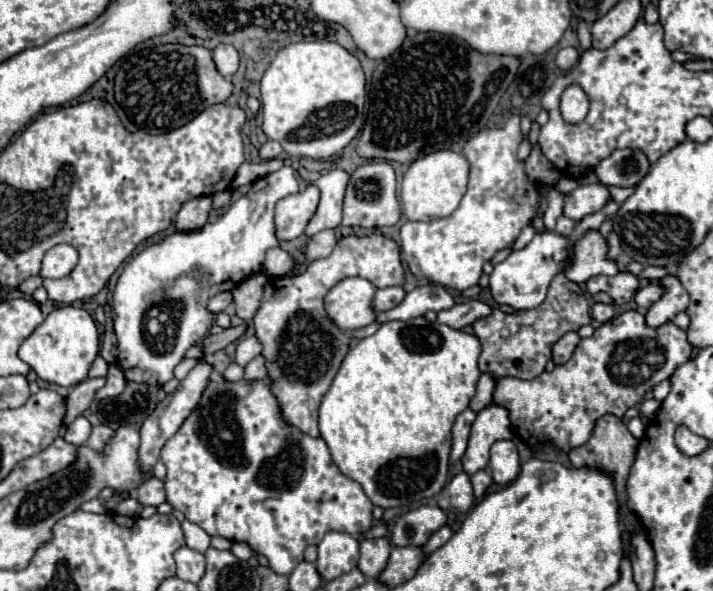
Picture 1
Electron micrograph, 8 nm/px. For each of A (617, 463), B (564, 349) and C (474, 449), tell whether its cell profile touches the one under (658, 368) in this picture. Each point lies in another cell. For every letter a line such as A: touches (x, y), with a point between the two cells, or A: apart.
A: touches (593, 428)
B: touches (572, 354)
C: touches (507, 417)

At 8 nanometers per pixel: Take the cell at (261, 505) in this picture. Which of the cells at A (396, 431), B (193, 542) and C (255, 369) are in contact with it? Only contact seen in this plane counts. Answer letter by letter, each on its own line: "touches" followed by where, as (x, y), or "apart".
A: touches (345, 474)
B: touches (199, 526)
C: touches (256, 379)

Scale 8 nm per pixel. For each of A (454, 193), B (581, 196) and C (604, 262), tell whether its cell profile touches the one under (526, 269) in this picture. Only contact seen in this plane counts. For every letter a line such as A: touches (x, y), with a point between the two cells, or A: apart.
A: apart
B: touches (594, 212)
C: touches (573, 242)

